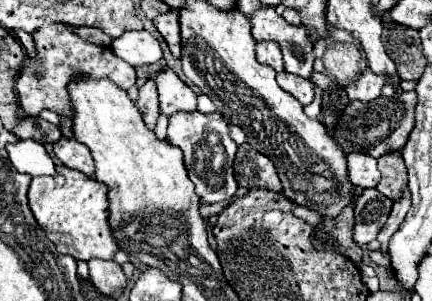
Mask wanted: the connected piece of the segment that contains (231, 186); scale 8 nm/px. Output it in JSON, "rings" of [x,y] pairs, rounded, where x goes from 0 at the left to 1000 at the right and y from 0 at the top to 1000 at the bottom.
{"rings":[[[412,372],[394,392],[389,412],[389,465],[426,505],[426,545],[440,598],[454,611],[454,645],[468,671],[495,678],[509,664],[528,664],[546,645],[551,611],[542,598],[537,538],[546,512],[546,472],[532,458],[532,419],[509,372],[468,379],[449,372]]]}

